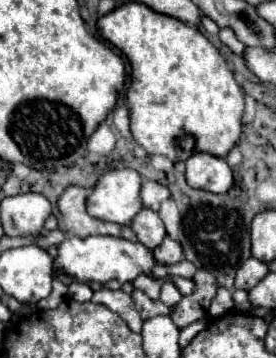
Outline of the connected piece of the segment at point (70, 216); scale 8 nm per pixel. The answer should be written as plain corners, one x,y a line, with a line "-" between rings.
67,187
65,193
59,199
59,211
67,225
69,237
89,237
89,235
113,235
123,237
129,241
137,241
137,235
123,225
107,223
91,217
85,207
87,195
83,193
83,187

